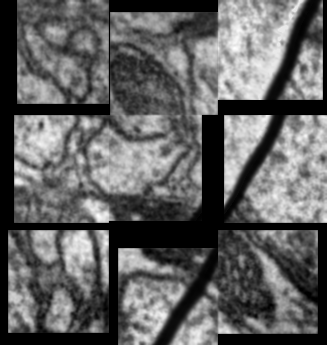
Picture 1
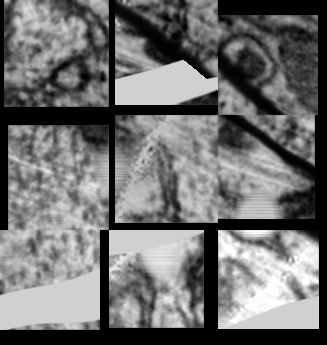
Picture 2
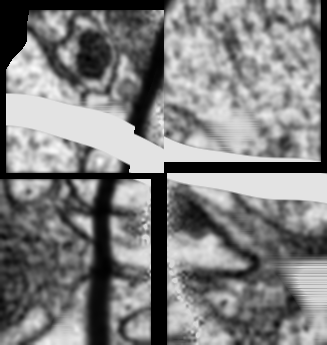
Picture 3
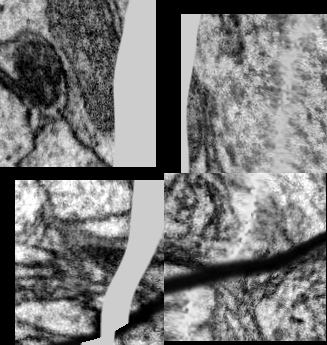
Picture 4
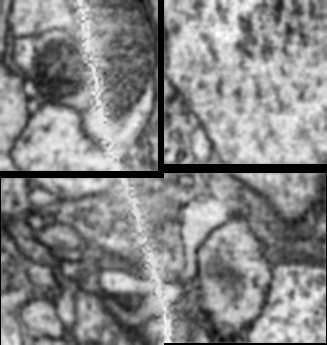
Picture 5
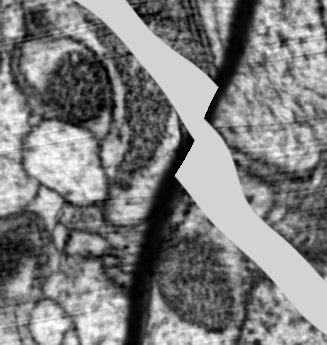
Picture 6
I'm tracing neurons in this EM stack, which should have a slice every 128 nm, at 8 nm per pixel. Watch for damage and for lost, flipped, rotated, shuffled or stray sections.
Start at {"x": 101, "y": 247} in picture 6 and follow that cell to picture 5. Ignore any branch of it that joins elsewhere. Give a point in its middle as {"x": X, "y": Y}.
{"x": 52, "y": 236}

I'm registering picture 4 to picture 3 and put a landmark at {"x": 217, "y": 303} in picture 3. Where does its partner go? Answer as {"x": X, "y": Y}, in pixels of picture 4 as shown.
{"x": 229, "y": 305}

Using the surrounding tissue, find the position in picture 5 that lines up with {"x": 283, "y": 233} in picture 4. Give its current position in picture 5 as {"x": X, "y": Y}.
{"x": 244, "y": 210}

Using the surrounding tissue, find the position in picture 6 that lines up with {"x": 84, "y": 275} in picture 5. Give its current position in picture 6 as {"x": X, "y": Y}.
{"x": 91, "y": 284}

